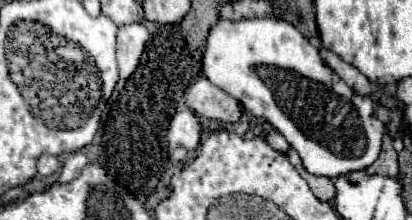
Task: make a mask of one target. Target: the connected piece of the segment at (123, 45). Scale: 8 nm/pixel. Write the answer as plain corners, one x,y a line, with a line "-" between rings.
135,22
135,24
127,24
119,28
117,62
119,62
119,76
123,80
127,80
135,72
147,40
149,40
149,32
145,24

